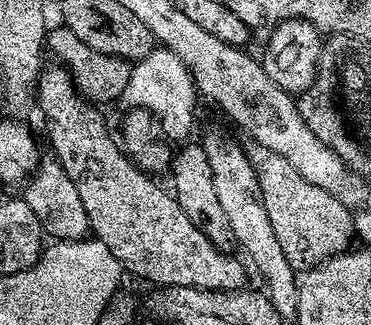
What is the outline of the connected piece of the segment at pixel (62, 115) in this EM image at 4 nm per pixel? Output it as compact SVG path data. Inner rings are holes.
M54 64L54 67L43 69L39 73L38 81L36 83L36 102L38 98L38 106L42 109L42 114L46 117L46 130L50 133L50 146L53 157L64 168L64 172L68 176L68 180L72 180L72 184L76 184L76 188L80 192L80 200L84 200L84 208L88 212L88 220L90 221L90 234L95 239L104 244L104 248L108 248L108 252L112 252L112 256L116 256L116 260L123 268L123 271L127 275L135 274L138 278L143 278L146 282L151 282L151 287L165 288L167 286L183 286L184 288L196 288L197 290L215 290L217 292L237 292L247 285L246 282L246 270L247 267L237 262L233 258L234 254L218 250L208 240L207 236L204 236L204 232L200 232L200 229L196 228L188 216L185 215L184 210L177 202L175 196L169 189L161 190L156 183L153 182L151 175L140 169L127 155L124 153L123 147L118 146L112 139L106 135L106 122L102 119L101 109L91 108L89 105L84 104L83 99L78 93L78 89L74 86L74 81L70 79L69 72L66 71L65 66L61 64Z

